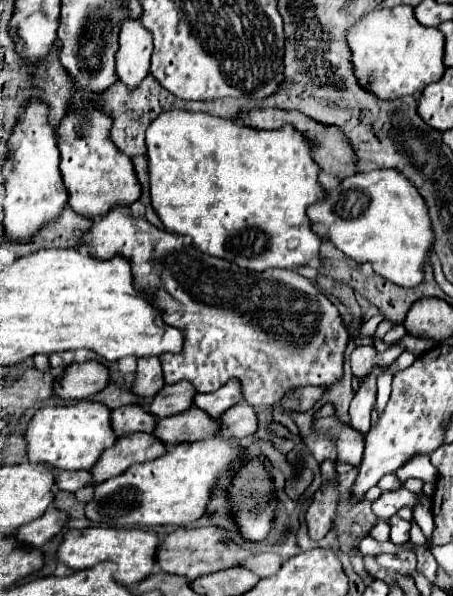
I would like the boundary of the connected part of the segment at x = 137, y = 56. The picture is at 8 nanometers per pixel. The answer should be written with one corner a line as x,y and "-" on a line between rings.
125,17
121,21
119,51
117,51
117,75
125,85
137,87
149,73
153,51
153,33
145,29
141,19

